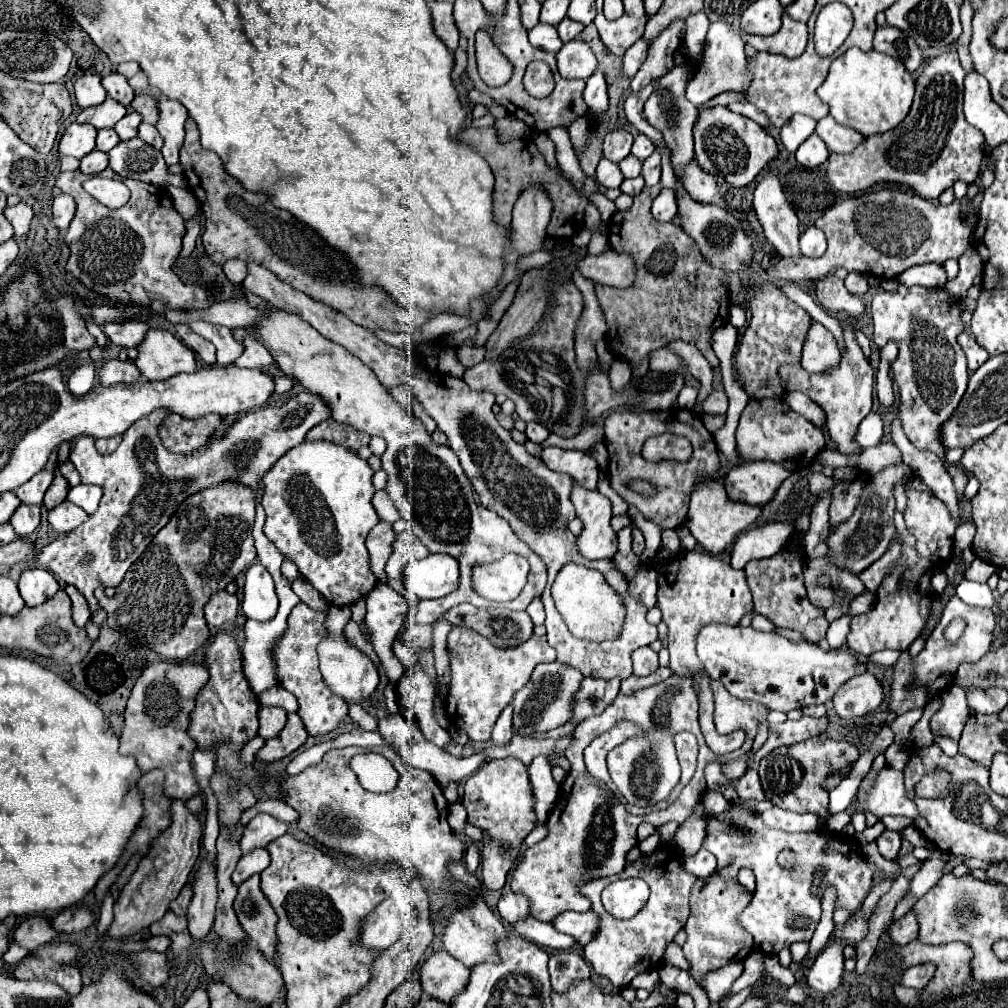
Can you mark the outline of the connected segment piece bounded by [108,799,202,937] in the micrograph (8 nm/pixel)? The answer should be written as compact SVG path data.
M172 801L172 825L154 841L152 851L140 861L136 873L132 875L130 883L126 885L120 901L114 907L114 923L110 925L110 937L124 937L142 929L148 929L152 923L162 919L168 911L172 899L178 897L180 889L188 883L190 873L196 867L200 855L200 839L202 827L198 817L194 817L186 807L184 801Z

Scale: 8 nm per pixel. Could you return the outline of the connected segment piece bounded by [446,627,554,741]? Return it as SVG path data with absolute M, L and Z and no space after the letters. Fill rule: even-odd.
M454 627L450 631L448 653L452 663L452 685L450 685L450 695L446 697L446 715L448 721L454 727L466 731L472 741L490 741L490 733L500 711L512 701L514 693L528 683L532 669L538 663L554 661L554 649L548 645L546 636L534 634L526 643L514 649L500 651L488 639L466 627Z

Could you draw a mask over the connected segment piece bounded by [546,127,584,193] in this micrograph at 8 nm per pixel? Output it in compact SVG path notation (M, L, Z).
M556 127L556 129L546 131L546 135L554 141L554 147L556 147L556 161L558 161L558 165L560 165L560 169L572 177L574 185L576 185L578 191L582 193L584 171L582 171L580 165L578 165L578 159L576 159L576 153L574 153L574 149L572 149L568 131L562 129L562 127Z

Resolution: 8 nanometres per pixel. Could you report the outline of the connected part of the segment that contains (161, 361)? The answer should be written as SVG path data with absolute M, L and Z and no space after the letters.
M164 329L148 331L146 339L138 345L138 359L134 363L150 381L196 371L196 355L192 349Z

